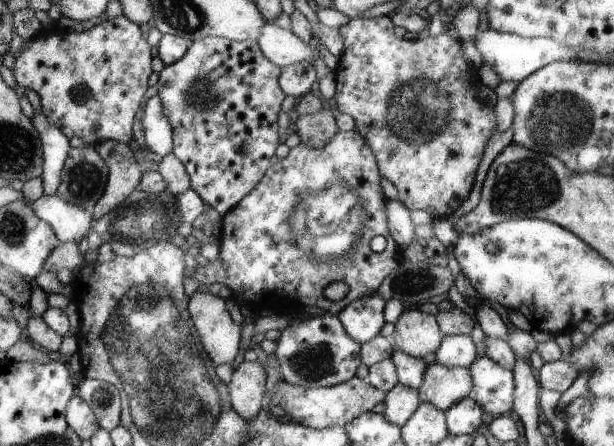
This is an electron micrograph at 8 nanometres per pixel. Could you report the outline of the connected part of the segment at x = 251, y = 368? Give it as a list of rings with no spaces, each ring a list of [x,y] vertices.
[[[243,361],[232,372],[230,397],[239,414],[248,421],[259,414],[267,397],[267,372],[257,361]]]

